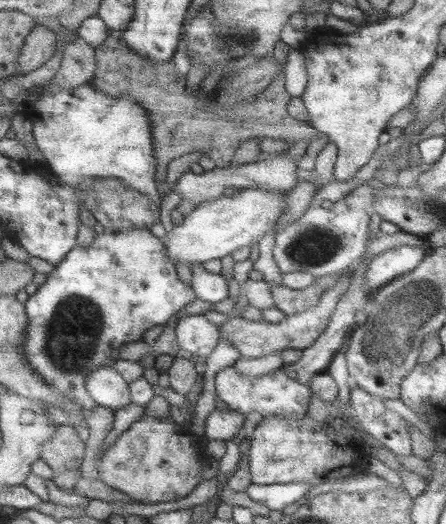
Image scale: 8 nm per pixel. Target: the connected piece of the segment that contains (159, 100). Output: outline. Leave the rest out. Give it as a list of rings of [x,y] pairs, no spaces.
[[[109,33],[107,40],[101,45],[96,46],[96,57],[98,58],[98,69],[96,75],[91,80],[99,90],[105,91],[107,94],[112,94],[117,98],[121,97],[133,97],[136,98],[145,108],[148,108],[150,117],[152,118],[153,127],[153,146],[155,146],[155,156],[159,160],[157,164],[157,174],[155,174],[155,180],[157,180],[157,190],[163,196],[163,198],[171,195],[172,188],[167,184],[167,168],[169,168],[169,162],[173,158],[179,158],[179,156],[185,156],[193,152],[208,152],[208,156],[215,162],[216,167],[221,169],[231,168],[237,149],[242,142],[251,140],[252,138],[276,138],[285,139],[292,143],[297,140],[310,139],[314,141],[315,138],[319,138],[319,131],[309,121],[296,120],[293,116],[287,112],[287,104],[291,100],[291,94],[286,87],[285,76],[285,60],[287,60],[289,53],[291,52],[292,45],[289,40],[281,39],[281,44],[275,48],[273,54],[280,60],[283,60],[283,68],[281,74],[261,93],[255,98],[247,101],[242,101],[239,104],[233,104],[233,107],[222,107],[216,109],[217,101],[207,105],[202,104],[200,101],[200,89],[201,84],[194,90],[190,91],[187,86],[187,80],[179,77],[177,72],[177,66],[171,59],[166,63],[156,63],[144,57],[136,50],[133,50],[125,41],[121,40],[121,36],[117,33]]]

